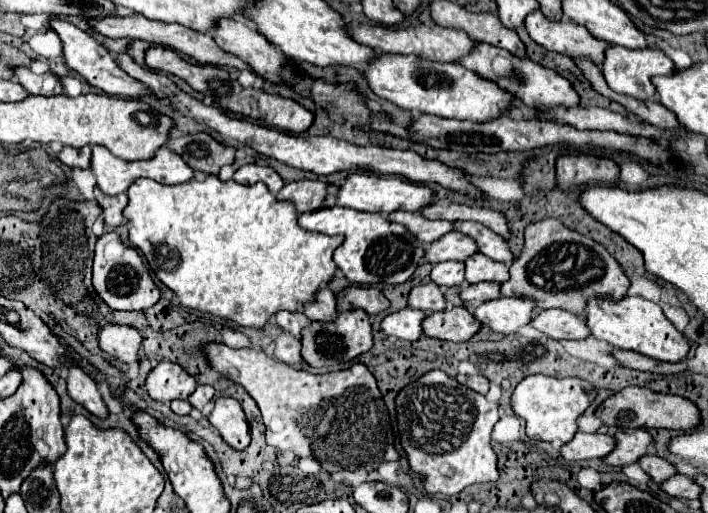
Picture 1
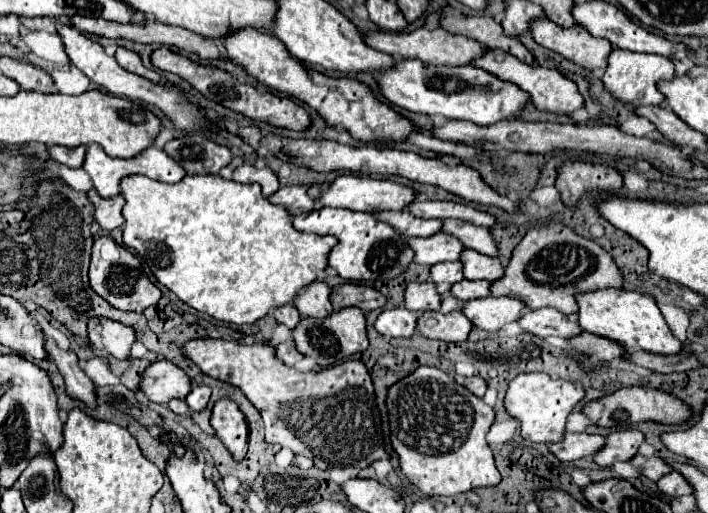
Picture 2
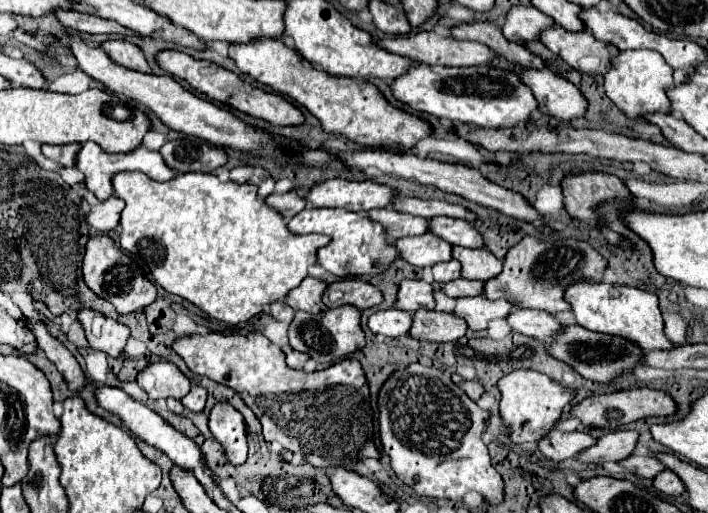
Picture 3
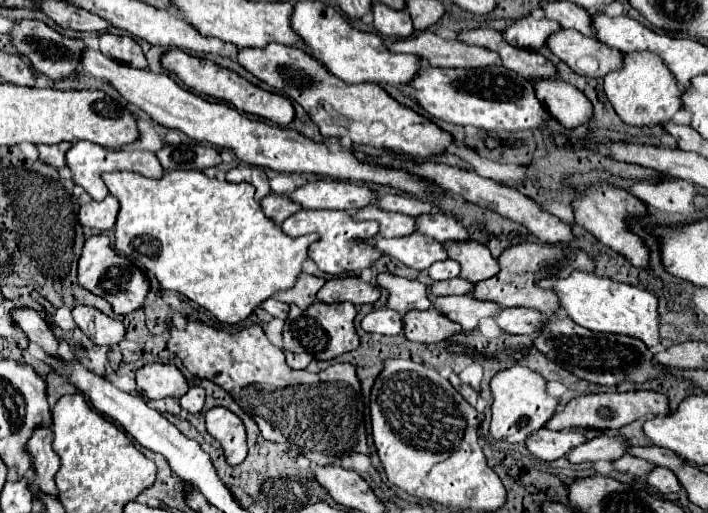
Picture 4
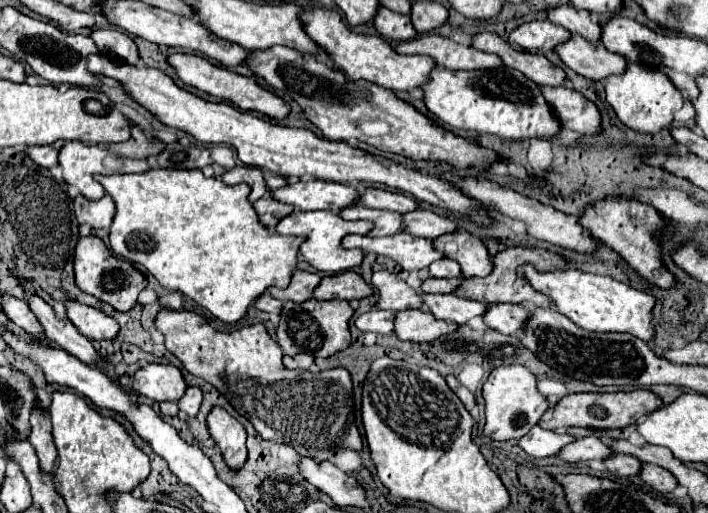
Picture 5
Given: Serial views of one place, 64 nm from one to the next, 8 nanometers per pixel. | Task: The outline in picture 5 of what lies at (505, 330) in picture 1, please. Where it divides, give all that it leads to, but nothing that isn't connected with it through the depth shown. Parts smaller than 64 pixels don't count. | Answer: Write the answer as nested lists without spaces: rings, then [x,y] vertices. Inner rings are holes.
[[[422,294],[424,308],[430,310],[436,318],[456,324],[468,324],[470,318],[482,316],[488,310],[486,302],[466,300],[454,294]]]

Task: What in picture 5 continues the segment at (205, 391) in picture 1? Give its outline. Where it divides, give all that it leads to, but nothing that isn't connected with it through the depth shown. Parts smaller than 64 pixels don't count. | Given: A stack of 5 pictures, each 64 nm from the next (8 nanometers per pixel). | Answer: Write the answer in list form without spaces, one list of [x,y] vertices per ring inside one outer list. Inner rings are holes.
[[[188,388],[186,394],[178,400],[178,406],[186,416],[196,416],[200,410],[200,404],[202,404],[202,390],[200,388]]]

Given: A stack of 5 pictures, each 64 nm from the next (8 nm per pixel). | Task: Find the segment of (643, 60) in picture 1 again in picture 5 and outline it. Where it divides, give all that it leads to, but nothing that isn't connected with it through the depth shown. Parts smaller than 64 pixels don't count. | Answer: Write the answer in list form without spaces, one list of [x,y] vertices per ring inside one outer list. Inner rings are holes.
[[[630,62],[622,74],[606,78],[606,100],[614,108],[620,122],[636,132],[656,134],[662,128],[668,128],[674,118],[674,110],[680,110],[684,98],[680,90],[662,74],[660,70],[650,70],[650,66],[642,66],[640,62]]]

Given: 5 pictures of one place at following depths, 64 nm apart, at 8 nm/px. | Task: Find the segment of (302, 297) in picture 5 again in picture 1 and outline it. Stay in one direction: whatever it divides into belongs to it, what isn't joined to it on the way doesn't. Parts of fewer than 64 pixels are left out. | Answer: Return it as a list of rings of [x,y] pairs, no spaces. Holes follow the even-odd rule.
[[[322,288],[316,296],[316,302],[312,302],[310,306],[304,308],[304,314],[310,320],[320,320],[320,322],[334,322],[334,318],[338,318],[336,312],[336,296],[332,290]]]

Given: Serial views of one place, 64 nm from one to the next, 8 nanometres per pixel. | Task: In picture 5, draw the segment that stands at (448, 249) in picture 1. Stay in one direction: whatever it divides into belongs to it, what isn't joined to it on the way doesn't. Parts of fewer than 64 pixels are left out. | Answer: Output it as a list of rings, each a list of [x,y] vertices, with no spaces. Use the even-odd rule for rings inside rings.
[[[406,232],[386,236],[386,238],[370,238],[370,236],[346,236],[342,240],[344,248],[362,248],[366,252],[382,254],[396,260],[404,270],[422,270],[430,266],[434,260],[444,258],[442,252],[434,250],[432,240],[418,238]]]

